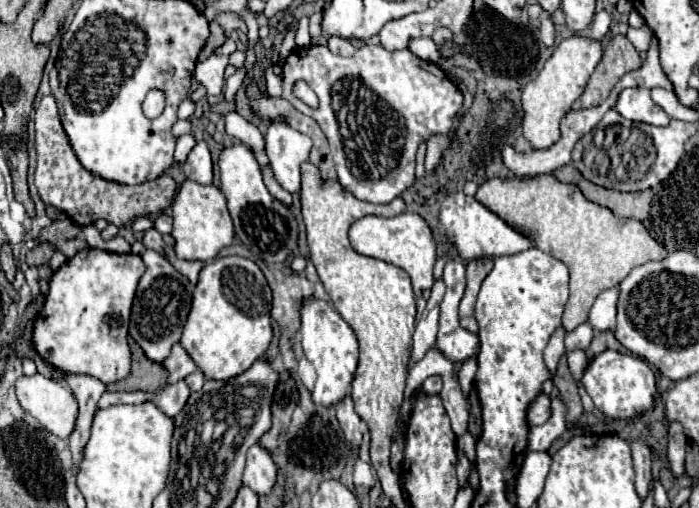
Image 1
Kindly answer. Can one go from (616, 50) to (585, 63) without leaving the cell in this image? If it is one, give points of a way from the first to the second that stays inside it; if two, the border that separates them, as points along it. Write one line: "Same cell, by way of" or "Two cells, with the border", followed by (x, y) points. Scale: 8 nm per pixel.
Two cells, with the border (572, 110), (573, 103), (583, 94), (595, 67), (601, 62), (604, 43)

